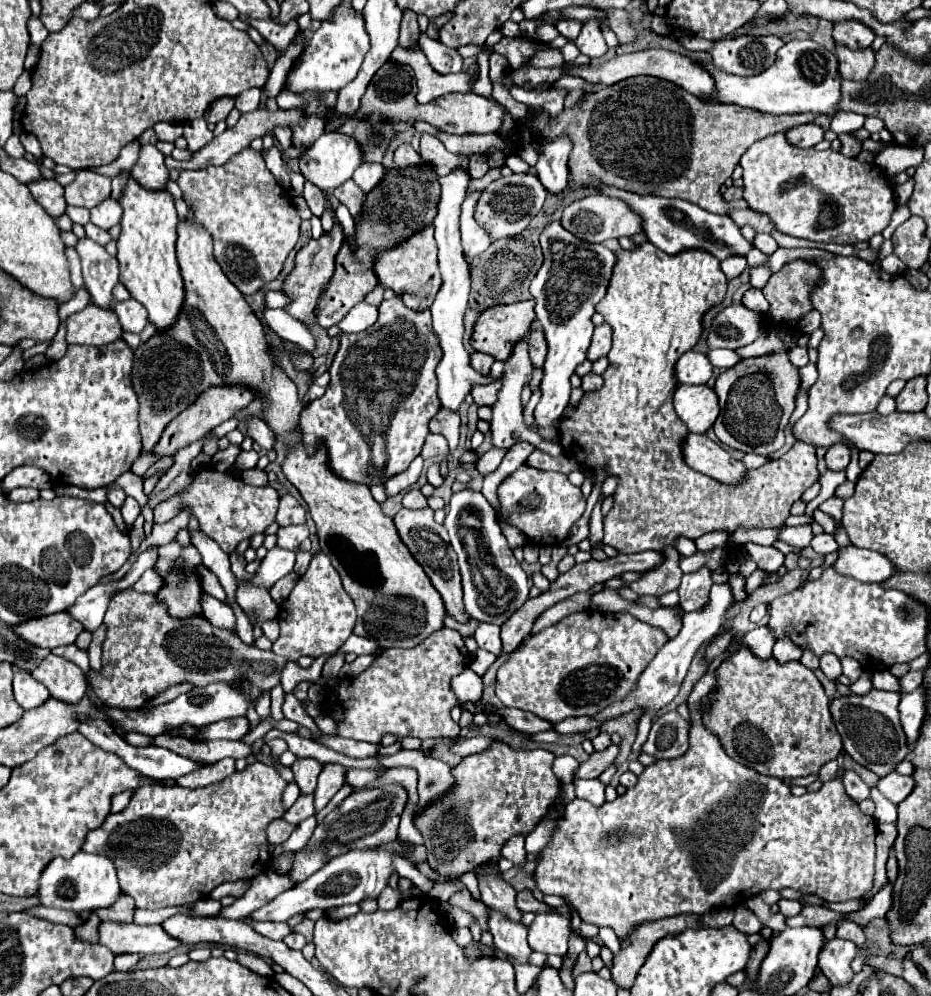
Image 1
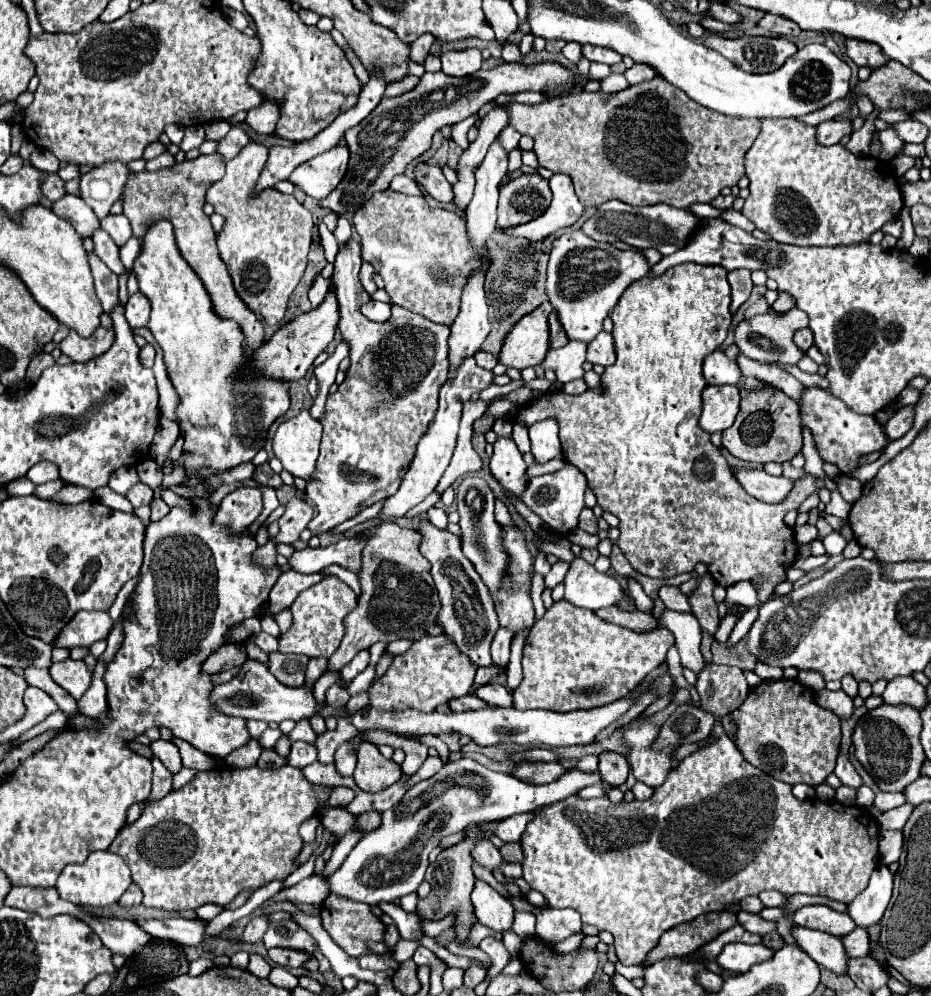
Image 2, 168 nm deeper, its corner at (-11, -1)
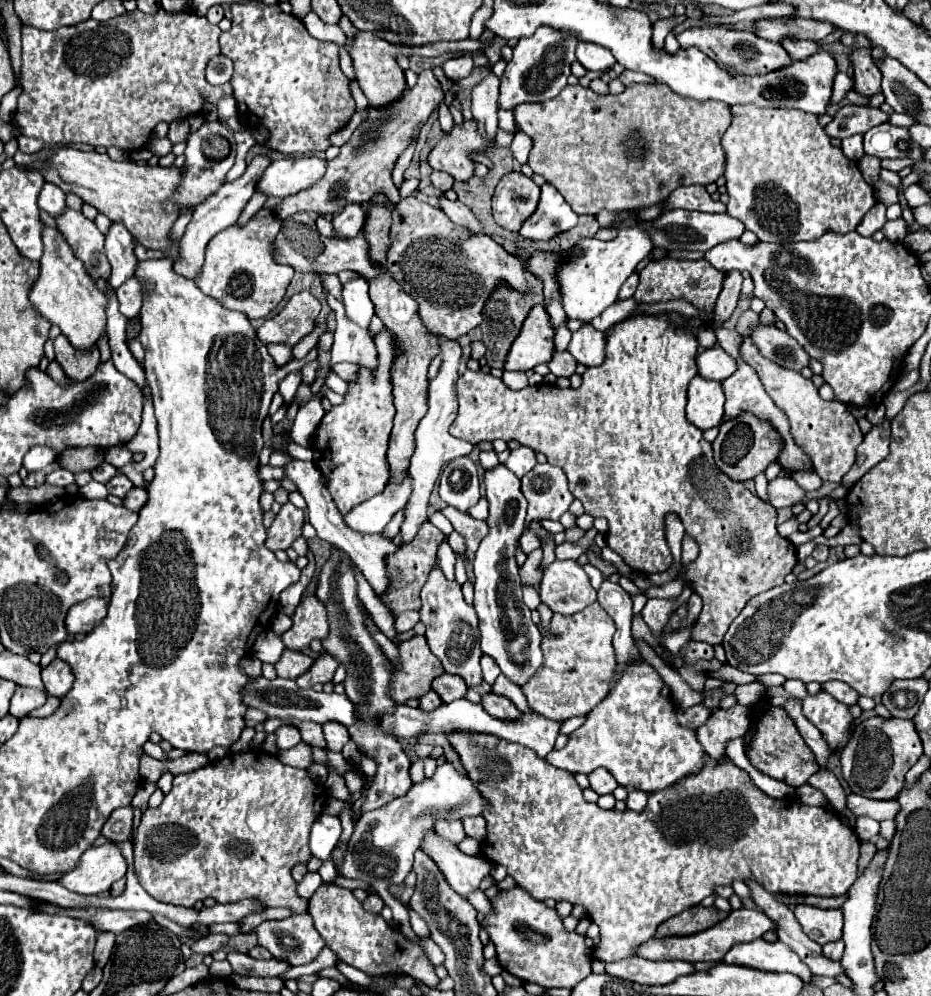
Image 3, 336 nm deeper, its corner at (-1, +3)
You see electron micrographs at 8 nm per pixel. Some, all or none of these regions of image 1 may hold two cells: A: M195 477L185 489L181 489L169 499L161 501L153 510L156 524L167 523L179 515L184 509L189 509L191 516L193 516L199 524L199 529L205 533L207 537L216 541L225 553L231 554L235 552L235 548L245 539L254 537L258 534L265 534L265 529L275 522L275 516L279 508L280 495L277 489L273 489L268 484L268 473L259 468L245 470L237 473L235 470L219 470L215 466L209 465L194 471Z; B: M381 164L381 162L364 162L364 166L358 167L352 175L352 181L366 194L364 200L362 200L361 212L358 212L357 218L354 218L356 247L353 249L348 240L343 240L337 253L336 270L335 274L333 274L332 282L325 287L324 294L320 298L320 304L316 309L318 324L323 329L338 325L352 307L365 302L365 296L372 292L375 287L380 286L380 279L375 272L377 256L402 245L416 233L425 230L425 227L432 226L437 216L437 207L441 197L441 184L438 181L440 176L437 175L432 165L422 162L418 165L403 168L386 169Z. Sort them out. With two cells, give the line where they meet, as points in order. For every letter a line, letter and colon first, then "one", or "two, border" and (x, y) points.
A: two, border (239, 473), (238, 475), (245, 483), (255, 486), (267, 485)
B: two, border (385, 168), (381, 180), (366, 192)

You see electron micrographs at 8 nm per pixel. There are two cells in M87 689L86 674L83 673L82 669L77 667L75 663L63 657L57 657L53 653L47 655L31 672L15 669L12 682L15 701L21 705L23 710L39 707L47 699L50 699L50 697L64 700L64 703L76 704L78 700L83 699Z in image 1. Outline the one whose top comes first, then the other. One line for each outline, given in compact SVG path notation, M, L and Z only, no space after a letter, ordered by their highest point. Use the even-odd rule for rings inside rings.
M53 653L47 655L30 673L49 690L50 697L64 700L64 703L78 703L88 689L82 669Z
M15 669L12 691L15 701L21 705L23 710L39 707L50 699L49 690L28 671Z

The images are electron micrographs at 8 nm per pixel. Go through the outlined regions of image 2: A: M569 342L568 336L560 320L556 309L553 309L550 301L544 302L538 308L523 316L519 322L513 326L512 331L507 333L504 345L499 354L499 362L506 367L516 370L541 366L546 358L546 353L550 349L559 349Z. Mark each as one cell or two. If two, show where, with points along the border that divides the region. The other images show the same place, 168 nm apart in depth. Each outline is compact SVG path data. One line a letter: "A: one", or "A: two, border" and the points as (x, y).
A: two, border (553, 309), (548, 315), (549, 346), (551, 348)

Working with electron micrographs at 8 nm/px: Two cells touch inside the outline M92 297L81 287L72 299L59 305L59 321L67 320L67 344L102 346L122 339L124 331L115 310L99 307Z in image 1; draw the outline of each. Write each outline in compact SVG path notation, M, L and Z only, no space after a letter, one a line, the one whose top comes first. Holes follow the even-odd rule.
M85 287L76 290L72 299L59 305L59 321L62 322L69 318L69 315L85 309L87 305L93 302L92 297L91 293Z
M90 303L66 319L66 342L69 345L111 345L122 339L124 331L112 308Z

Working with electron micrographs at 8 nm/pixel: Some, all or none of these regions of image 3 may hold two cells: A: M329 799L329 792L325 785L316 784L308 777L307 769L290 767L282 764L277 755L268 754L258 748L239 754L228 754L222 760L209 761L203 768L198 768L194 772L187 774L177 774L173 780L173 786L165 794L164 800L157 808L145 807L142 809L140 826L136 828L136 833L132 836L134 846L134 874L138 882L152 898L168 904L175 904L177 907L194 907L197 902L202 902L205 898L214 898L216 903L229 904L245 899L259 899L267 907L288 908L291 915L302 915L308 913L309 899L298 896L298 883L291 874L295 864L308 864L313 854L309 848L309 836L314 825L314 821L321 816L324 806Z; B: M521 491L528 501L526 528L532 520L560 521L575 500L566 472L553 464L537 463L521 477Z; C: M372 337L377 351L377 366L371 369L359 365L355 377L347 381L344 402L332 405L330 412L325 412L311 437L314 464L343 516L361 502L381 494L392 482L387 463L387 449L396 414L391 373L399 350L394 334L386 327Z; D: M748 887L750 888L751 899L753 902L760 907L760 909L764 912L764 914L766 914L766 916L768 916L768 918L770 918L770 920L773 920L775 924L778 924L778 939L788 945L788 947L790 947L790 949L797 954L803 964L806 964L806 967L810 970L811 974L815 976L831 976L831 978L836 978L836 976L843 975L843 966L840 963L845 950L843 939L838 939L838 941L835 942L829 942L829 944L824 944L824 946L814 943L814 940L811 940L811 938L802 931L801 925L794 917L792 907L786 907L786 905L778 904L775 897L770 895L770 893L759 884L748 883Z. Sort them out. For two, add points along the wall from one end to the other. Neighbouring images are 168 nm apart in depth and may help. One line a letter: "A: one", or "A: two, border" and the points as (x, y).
A: one
B: one
C: one
D: two, border (822, 946), (821, 949), (824, 955), (839, 960)

